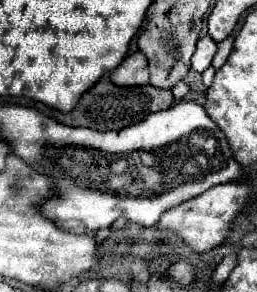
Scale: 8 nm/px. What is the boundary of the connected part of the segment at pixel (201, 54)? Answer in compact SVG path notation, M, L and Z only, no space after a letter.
M202 36L196 44L196 52L192 56L192 68L196 72L204 72L210 64L212 64L212 58L216 54L216 42L210 40L210 36Z

